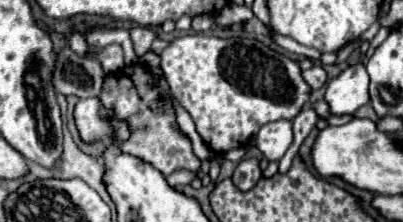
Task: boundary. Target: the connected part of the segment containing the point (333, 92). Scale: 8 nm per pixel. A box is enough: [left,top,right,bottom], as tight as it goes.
[324,64,368,116]

